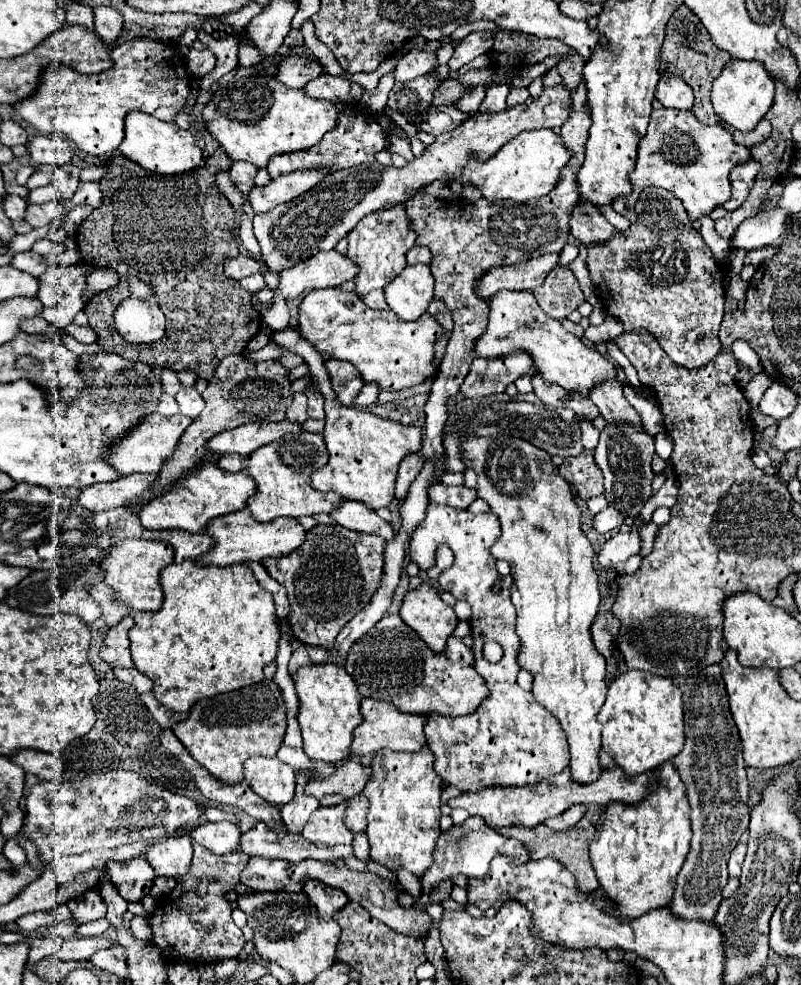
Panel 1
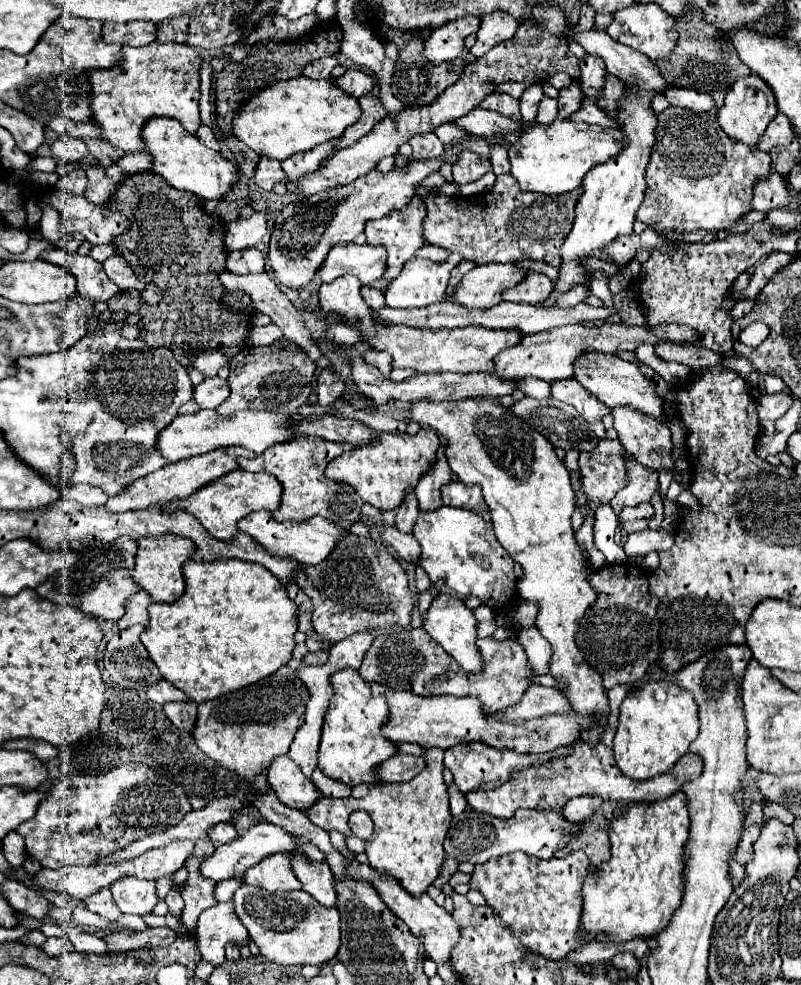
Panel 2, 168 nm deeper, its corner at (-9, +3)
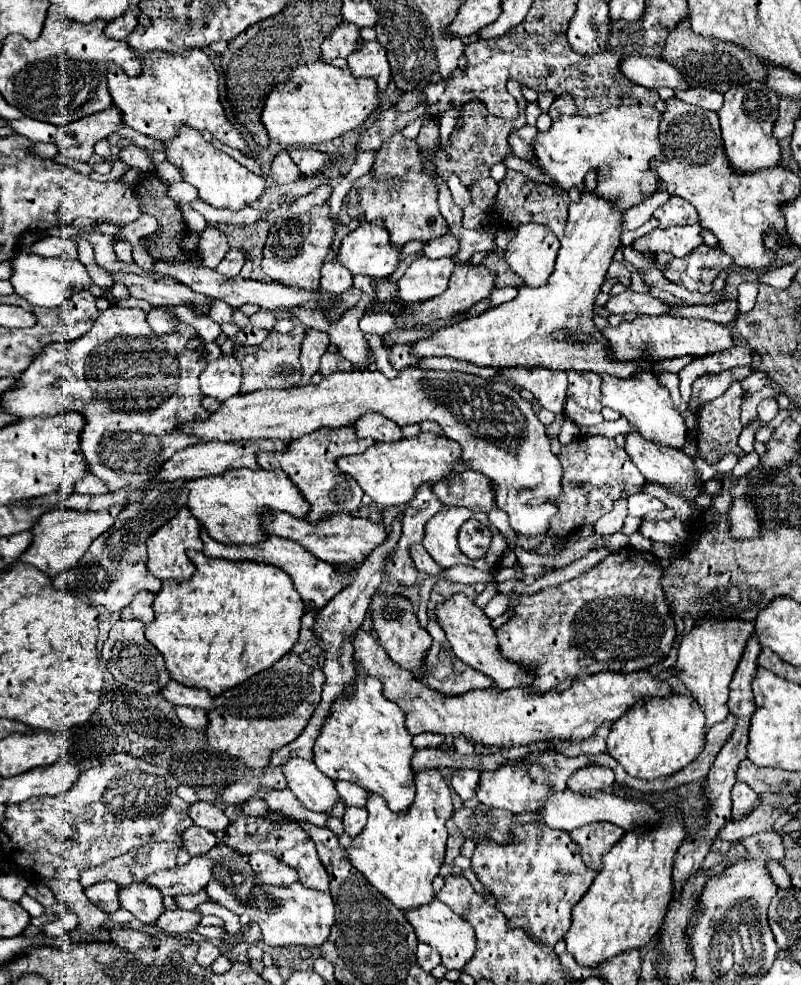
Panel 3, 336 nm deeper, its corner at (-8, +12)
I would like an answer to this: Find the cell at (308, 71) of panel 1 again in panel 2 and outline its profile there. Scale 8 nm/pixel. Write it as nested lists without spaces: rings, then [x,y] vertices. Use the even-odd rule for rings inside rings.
[[[332,55],[332,57],[322,57],[322,59],[316,59],[316,61],[310,61],[306,65],[306,69],[302,71],[304,77],[308,79],[330,79],[330,71],[338,65],[338,59]]]

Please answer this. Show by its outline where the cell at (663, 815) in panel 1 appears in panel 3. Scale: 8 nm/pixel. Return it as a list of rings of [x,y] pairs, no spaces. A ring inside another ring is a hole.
[[[669,808],[665,812],[665,820],[661,820],[661,824],[657,824],[653,830],[649,832],[627,832],[623,836],[623,840],[609,852],[603,856],[603,868],[599,870],[593,886],[589,888],[589,892],[585,894],[585,898],[579,900],[579,904],[573,908],[573,922],[569,932],[565,934],[565,944],[567,944],[567,952],[571,952],[577,960],[577,964],[585,966],[585,968],[597,968],[599,964],[603,964],[605,960],[623,954],[623,952],[631,952],[631,950],[641,950],[643,946],[647,946],[661,930],[663,926],[663,918],[667,914],[669,902],[671,902],[671,894],[673,894],[673,878],[671,878],[671,870],[673,870],[673,858],[677,848],[681,846],[683,838],[685,838],[685,826],[683,820],[679,820],[677,812],[673,808]]]

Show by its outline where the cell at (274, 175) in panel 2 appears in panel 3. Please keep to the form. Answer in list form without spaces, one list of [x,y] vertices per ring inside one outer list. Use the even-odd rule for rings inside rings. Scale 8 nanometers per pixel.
[[[283,150],[283,152],[279,152],[279,156],[273,160],[273,166],[271,166],[269,176],[271,176],[277,184],[287,184],[287,182],[299,180],[303,174],[301,174],[301,170],[297,168],[297,164],[293,164],[291,156]]]

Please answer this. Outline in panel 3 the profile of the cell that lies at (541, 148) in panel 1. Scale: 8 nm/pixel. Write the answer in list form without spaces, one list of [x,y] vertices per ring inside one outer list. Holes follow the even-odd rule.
[[[617,106],[597,116],[559,116],[549,132],[539,132],[533,148],[537,166],[549,174],[563,190],[583,190],[583,178],[589,170],[597,172],[599,186],[605,188],[605,198],[613,202],[615,212],[625,212],[657,190],[657,172],[651,164],[665,160],[659,140],[661,112],[653,106]]]

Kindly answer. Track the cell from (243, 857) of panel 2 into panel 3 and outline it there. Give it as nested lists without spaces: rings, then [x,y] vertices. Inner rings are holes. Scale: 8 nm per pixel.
[[[195,856],[189,864],[147,876],[143,882],[159,888],[163,896],[197,894],[213,876],[213,864],[207,856]]]

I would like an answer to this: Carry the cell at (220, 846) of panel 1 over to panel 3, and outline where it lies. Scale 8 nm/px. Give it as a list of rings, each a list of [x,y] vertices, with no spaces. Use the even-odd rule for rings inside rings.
[[[195,802],[189,806],[189,818],[193,820],[195,826],[201,826],[201,828],[207,828],[211,832],[223,832],[227,826],[229,826],[229,820],[227,816],[223,814],[221,808],[217,808],[215,804],[211,802]]]

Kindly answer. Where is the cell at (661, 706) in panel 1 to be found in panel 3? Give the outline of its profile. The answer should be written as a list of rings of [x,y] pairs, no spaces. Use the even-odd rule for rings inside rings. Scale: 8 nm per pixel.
[[[673,694],[669,698],[647,698],[619,718],[607,736],[607,752],[627,774],[643,780],[669,776],[691,764],[705,746],[705,714],[697,700]]]

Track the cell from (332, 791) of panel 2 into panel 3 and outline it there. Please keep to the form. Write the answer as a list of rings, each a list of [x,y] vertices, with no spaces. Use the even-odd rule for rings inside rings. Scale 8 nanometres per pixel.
[[[335,782],[335,784],[337,784],[337,792],[341,794],[345,806],[365,808],[365,804],[367,804],[367,792],[361,786],[349,784],[349,782]]]

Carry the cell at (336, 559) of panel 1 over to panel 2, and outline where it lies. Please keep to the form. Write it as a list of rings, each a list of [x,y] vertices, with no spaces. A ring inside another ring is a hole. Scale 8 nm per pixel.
[[[344,533],[342,539],[338,541],[338,545],[334,547],[334,551],[330,553],[330,557],[328,557],[326,561],[322,561],[322,565],[314,565],[314,571],[310,571],[310,567],[306,565],[306,577],[298,577],[296,585],[310,597],[310,601],[312,601],[312,605],[314,605],[314,611],[312,611],[312,625],[314,625],[314,631],[316,631],[318,635],[322,635],[324,641],[330,641],[330,645],[334,645],[334,643],[342,641],[344,637],[348,637],[348,635],[352,635],[352,633],[356,633],[356,631],[362,631],[362,629],[378,629],[378,627],[380,627],[380,629],[392,629],[394,625],[396,625],[396,627],[406,627],[406,625],[410,623],[410,613],[412,613],[412,605],[414,605],[414,603],[412,603],[410,587],[408,587],[408,575],[406,575],[406,571],[402,569],[400,561],[388,553],[388,547],[386,547],[384,543],[372,539],[372,537],[358,537],[358,535],[354,535],[354,533]]]

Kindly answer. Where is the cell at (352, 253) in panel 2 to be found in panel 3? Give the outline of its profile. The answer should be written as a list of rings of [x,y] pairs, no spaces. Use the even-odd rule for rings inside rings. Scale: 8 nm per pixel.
[[[383,220],[363,222],[343,238],[341,252],[335,260],[351,272],[383,278],[397,270],[401,250],[391,244]]]

